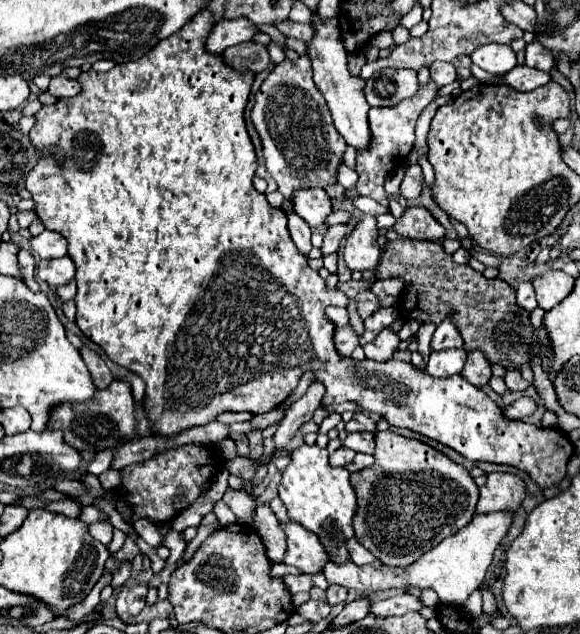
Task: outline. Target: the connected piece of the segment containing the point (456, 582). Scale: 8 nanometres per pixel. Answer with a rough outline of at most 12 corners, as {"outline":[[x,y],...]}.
{"outline":[[510,513],[476,515],[408,567],[332,561],[328,585],[362,595],[434,589],[464,605],[480,587]]}

